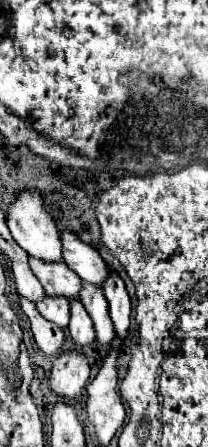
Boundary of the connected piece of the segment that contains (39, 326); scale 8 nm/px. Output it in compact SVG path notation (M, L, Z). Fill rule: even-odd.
M20 295L20 307L28 315L28 319L30 319L30 327L32 327L32 333L34 333L34 339L36 339L38 347L46 355L58 355L60 349L62 349L62 343L64 343L62 327L56 327L54 323L46 321L38 313L36 305L32 301L28 301L26 297L22 297L22 295Z

